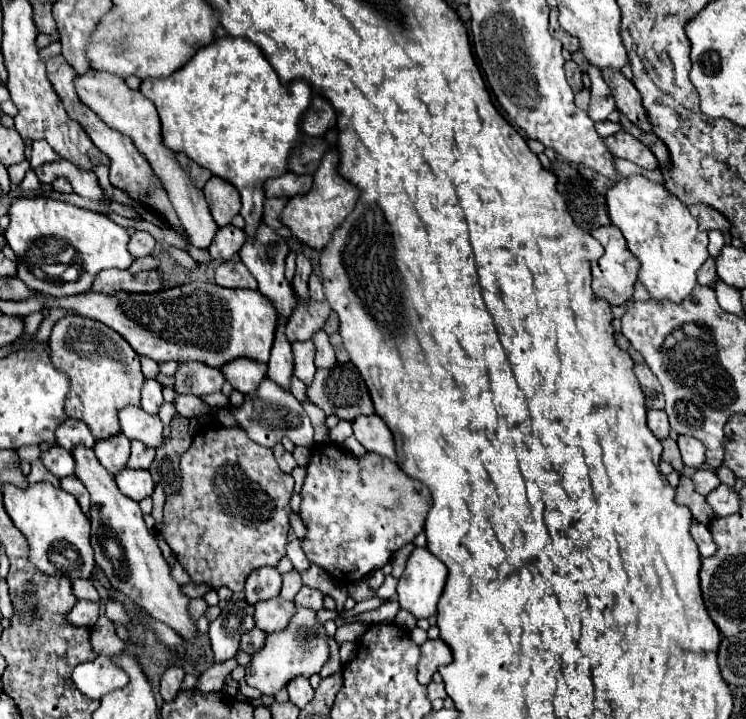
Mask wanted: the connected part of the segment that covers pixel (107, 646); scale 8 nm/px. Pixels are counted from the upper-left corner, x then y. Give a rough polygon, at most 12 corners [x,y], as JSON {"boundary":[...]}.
{"boundary":[[93,579],[99,593],[100,616],[91,629],[95,653],[118,654],[125,643],[105,615],[108,591]]}

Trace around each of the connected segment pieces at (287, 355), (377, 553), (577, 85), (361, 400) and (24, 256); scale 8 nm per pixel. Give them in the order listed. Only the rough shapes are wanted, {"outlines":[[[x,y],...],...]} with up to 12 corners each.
{"outlines":[[[279,319],[267,375],[289,389],[293,375],[291,343]],[[315,443],[301,547],[349,585],[423,531],[429,489]],[[575,61],[565,63],[565,75],[575,93],[583,89],[583,71]],[[353,363],[317,369],[307,397],[325,415],[373,415]],[[51,197],[15,199],[5,239],[17,277],[85,293],[129,269],[127,231]]]}

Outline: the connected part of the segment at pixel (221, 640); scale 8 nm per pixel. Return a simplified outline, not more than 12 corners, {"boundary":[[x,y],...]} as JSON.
{"boundary":[[229,601],[209,625],[213,661],[233,659],[237,635],[253,629],[253,605]]}

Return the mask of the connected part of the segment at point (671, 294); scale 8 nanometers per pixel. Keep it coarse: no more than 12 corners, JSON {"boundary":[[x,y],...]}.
{"boundary":[[629,175],[609,217],[653,299],[681,301],[707,233],[663,185]]}

